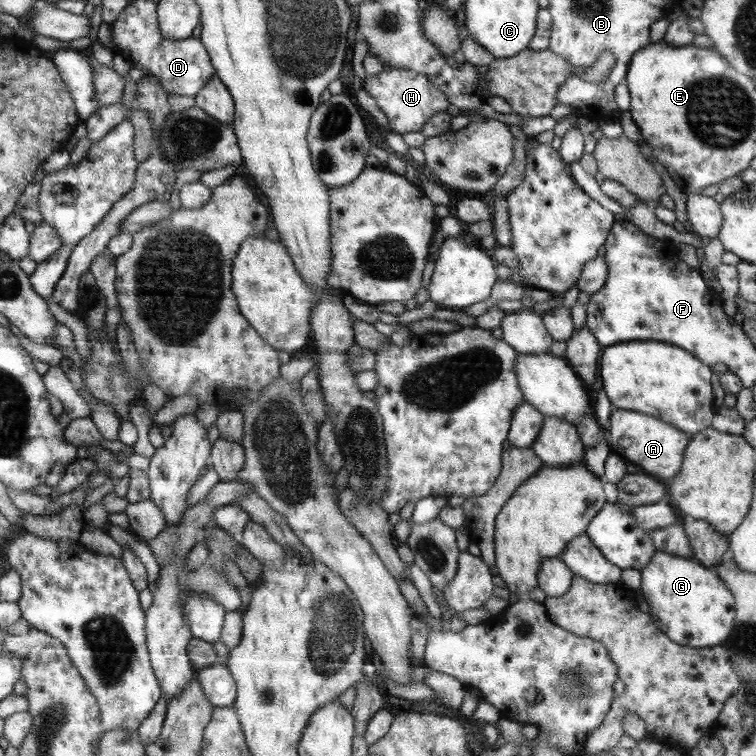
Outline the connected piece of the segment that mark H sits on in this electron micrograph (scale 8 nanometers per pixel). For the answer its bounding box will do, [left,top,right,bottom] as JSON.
[356,69,449,134]

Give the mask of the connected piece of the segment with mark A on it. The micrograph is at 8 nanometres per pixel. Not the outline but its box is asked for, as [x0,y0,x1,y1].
[605,409,690,478]

